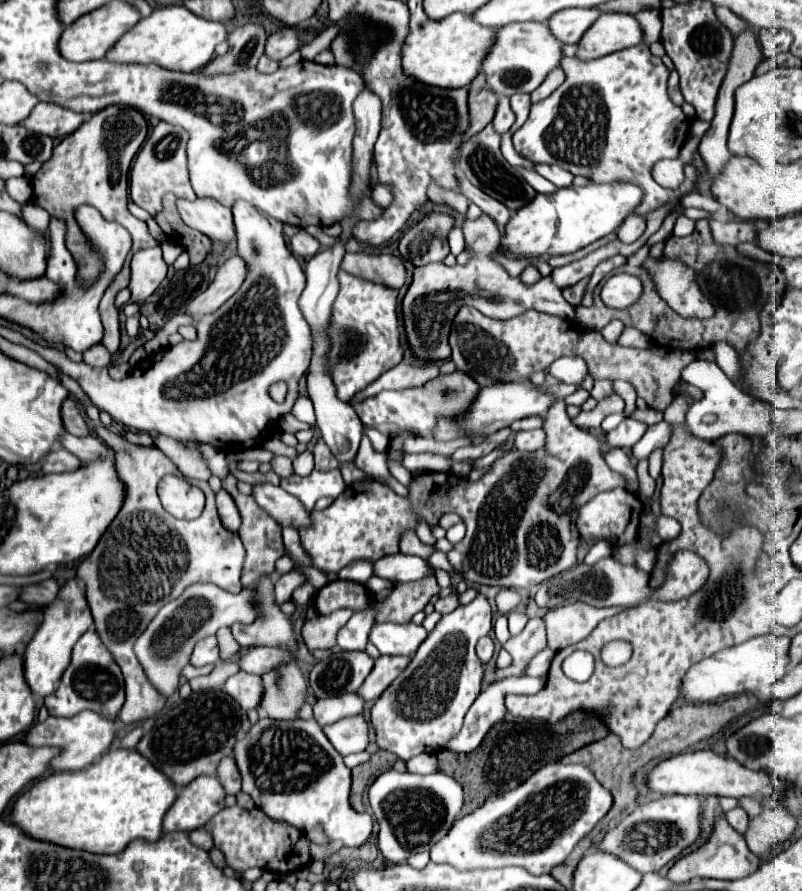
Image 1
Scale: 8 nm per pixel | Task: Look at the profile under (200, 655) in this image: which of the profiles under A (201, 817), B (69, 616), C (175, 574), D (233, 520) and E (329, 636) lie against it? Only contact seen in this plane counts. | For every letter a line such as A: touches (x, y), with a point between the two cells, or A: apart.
A: apart
B: apart
C: apart
D: apart
E: apart

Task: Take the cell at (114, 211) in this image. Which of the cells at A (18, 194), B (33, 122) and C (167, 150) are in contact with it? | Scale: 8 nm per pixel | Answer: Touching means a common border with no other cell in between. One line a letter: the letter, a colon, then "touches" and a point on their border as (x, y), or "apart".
A: touches (31, 190)
B: touches (73, 131)
C: touches (131, 161)

